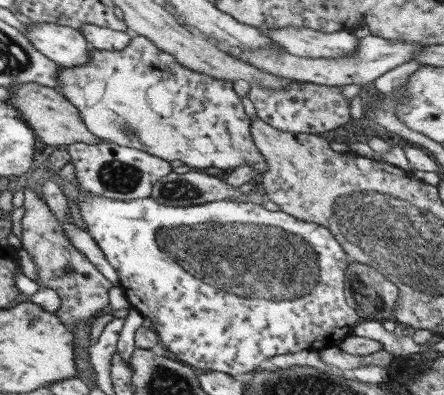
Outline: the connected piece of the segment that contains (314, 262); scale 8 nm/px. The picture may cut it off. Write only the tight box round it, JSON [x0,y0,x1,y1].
[47,170,361,378]

